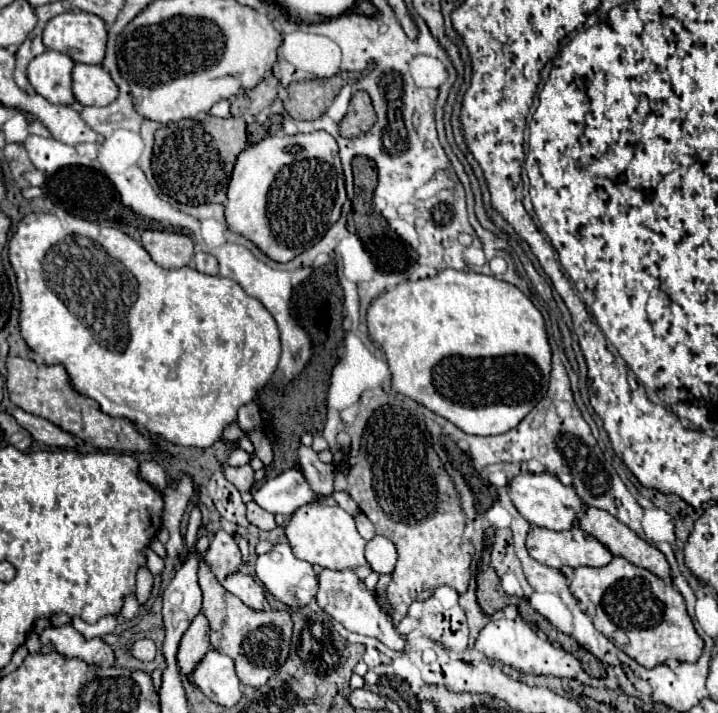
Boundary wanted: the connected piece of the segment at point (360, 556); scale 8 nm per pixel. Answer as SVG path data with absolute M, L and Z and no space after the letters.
M312 501L294 511L292 517L286 521L284 529L292 545L292 551L298 559L304 559L312 565L320 565L322 569L332 571L344 569L354 571L356 567L368 567L368 561L364 557L366 541L358 535L352 515L348 515L344 509L330 509L320 501Z

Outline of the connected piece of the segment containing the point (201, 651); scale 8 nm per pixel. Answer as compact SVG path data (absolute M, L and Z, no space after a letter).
M198 613L178 645L178 667L184 677L188 677L200 663L200 659L206 655L210 647L208 635L210 635L208 619L202 613Z

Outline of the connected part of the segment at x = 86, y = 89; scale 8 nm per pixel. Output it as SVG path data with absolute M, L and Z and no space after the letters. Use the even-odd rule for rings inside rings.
M78 63L72 69L72 93L82 105L102 107L118 97L118 87L102 65Z

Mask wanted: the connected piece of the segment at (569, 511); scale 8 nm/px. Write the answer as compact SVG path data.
M524 473L524 475L516 475L510 483L510 501L514 503L514 507L518 509L518 513L532 525L538 527L546 527L546 529L554 529L554 531L564 531L570 529L576 519L580 519L584 515L584 503L580 501L580 497L576 495L574 487L566 487L560 483L558 477L548 475L548 473Z

